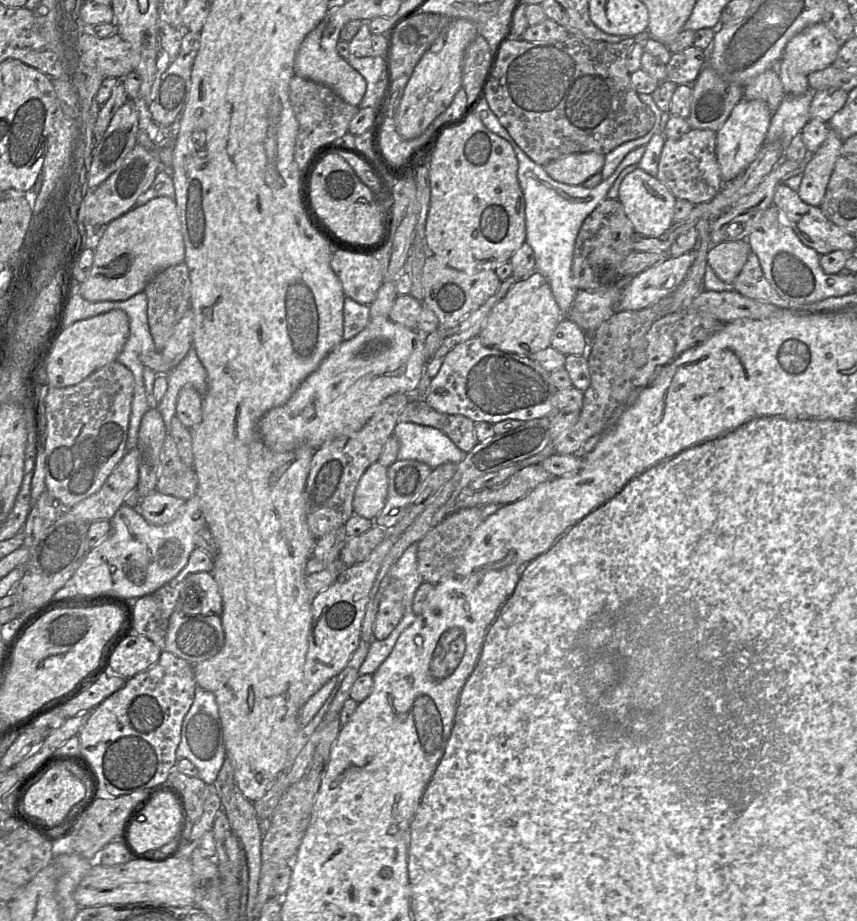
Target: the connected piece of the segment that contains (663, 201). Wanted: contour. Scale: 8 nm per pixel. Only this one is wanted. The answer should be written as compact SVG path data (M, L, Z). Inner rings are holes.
M639 167L623 179L617 199L631 221L635 233L641 236L658 237L674 223L673 216L677 199L657 177L649 175Z

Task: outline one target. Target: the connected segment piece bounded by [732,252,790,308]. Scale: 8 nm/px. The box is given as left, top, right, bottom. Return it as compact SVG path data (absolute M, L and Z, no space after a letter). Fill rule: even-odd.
M753 252L749 254L744 267L732 283L732 288L745 297L779 308L790 308L790 303L780 297L765 278L758 257Z

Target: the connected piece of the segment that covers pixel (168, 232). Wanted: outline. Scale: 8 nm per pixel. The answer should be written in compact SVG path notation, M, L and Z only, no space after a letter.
M157 197L114 219L107 224L94 252L89 277L79 285L79 293L86 300L125 301L143 291L159 272L184 262L184 240L175 201Z

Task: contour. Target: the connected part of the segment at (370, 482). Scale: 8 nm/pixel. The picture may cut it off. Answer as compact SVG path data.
M376 461L358 482L353 499L354 514L375 520L385 506L387 494L387 468Z

